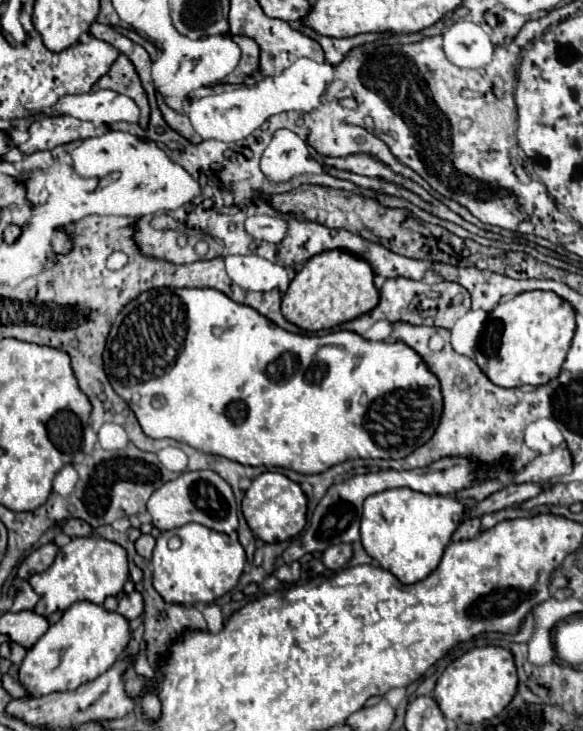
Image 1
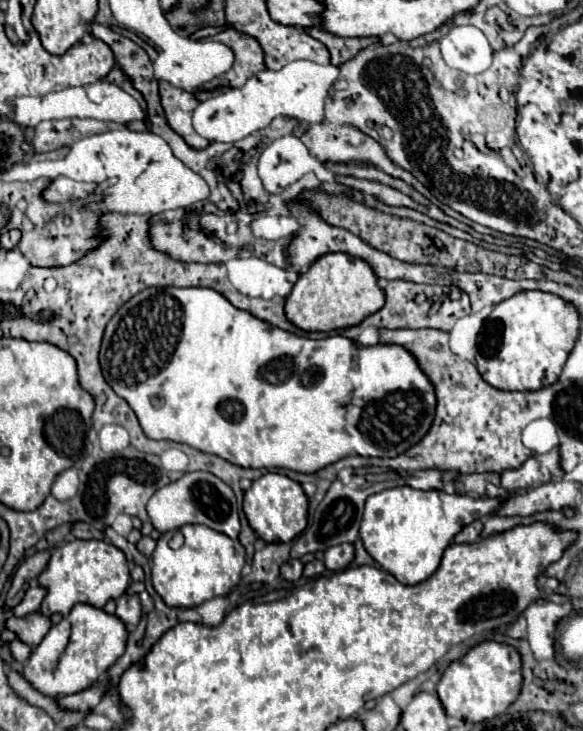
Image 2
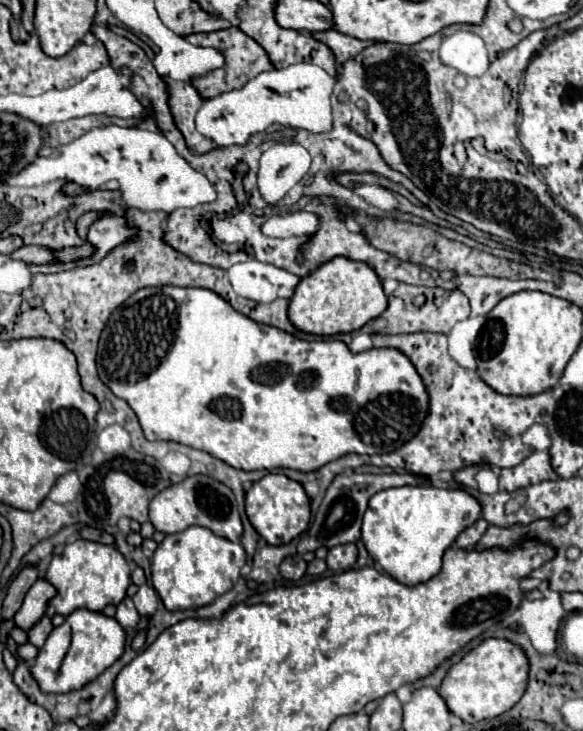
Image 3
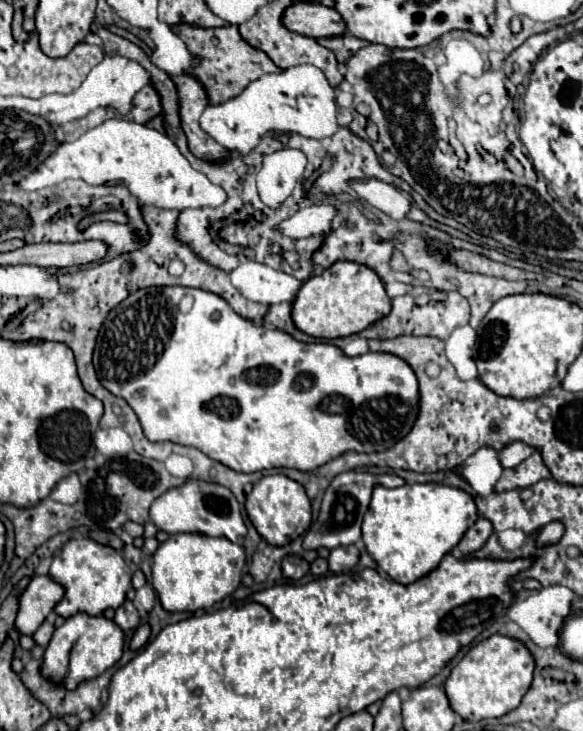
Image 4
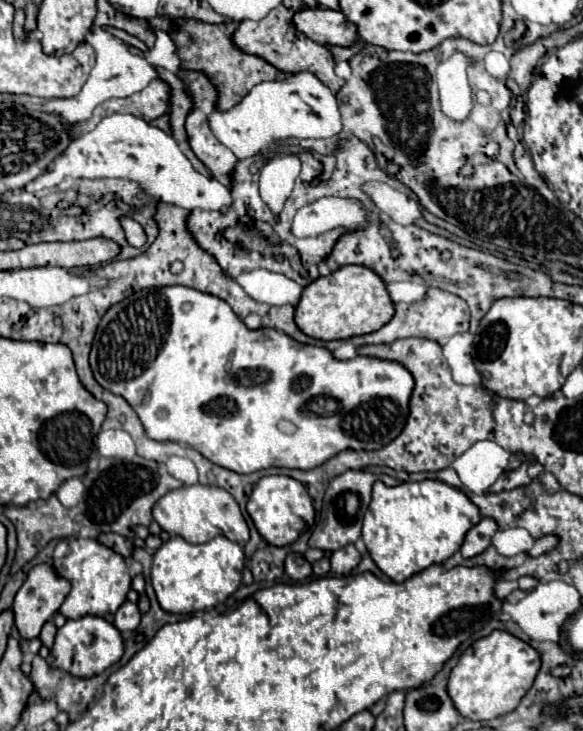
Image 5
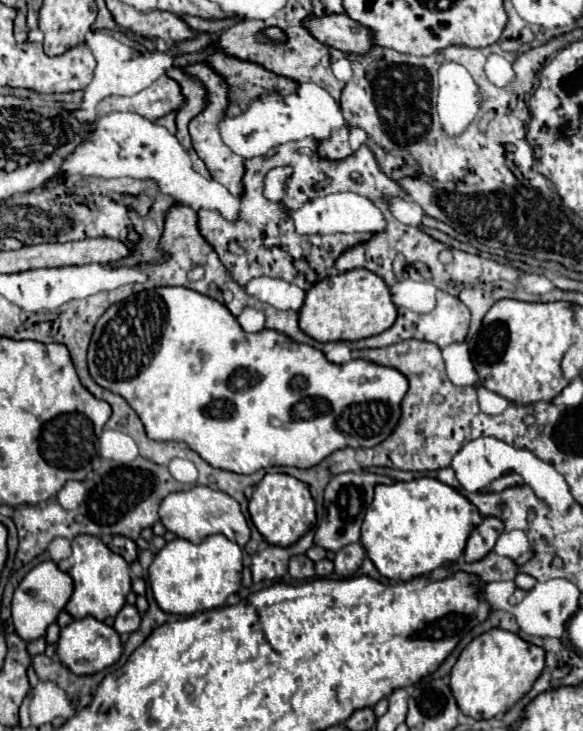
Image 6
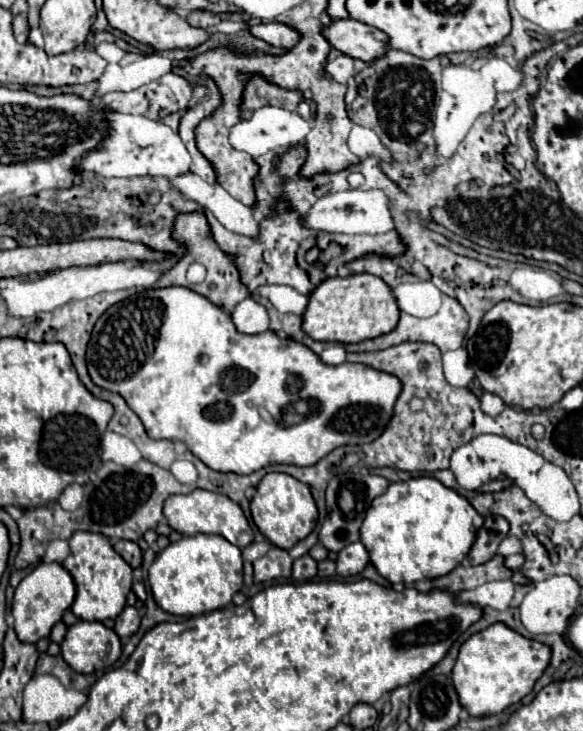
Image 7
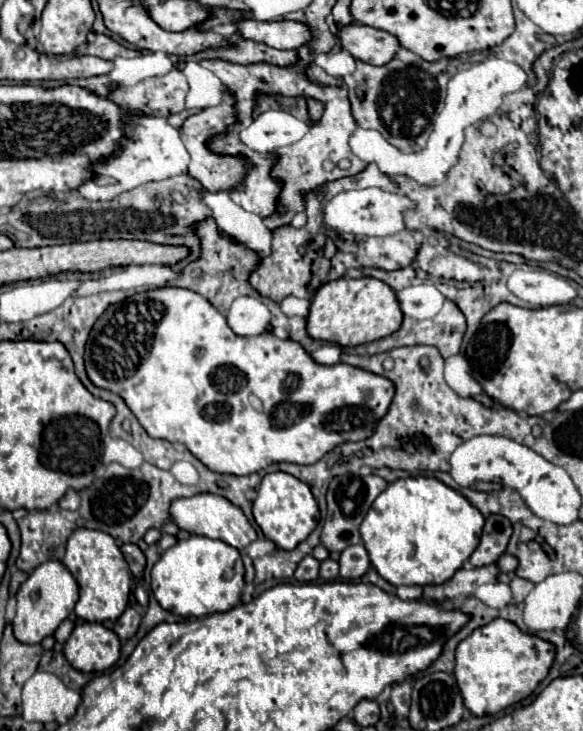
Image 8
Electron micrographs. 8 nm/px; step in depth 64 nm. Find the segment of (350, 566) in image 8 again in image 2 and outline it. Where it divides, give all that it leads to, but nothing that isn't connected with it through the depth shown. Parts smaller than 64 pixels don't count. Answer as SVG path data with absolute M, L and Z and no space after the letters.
M338 544L338 546L332 546L324 552L324 564L332 572L348 568L352 564L352 560L354 560L354 546L352 544Z

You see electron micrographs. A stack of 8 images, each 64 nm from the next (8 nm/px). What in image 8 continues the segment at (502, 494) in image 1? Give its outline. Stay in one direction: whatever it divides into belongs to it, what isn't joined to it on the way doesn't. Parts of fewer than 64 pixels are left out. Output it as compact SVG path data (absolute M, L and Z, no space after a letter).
M416 476L416 478L400 478L392 482L380 496L372 502L362 526L360 536L368 550L370 562L374 570L392 586L434 586L448 582L462 564L470 558L480 542L480 532L484 528L482 512L476 512L468 500L456 492L454 488L446 486L434 476Z

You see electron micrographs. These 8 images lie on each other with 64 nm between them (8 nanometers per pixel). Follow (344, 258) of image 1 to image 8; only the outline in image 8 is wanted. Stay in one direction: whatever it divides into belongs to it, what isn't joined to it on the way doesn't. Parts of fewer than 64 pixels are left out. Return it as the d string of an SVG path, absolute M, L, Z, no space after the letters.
M340 278L324 284L314 294L306 322L306 330L314 340L332 342L348 348L368 344L396 332L396 328L400 328L402 324L402 310L396 292L388 284L376 278Z

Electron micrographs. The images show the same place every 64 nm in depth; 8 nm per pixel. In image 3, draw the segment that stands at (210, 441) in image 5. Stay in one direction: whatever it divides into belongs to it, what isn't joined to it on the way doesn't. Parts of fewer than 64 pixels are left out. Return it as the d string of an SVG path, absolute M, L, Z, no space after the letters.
M160 286L160 288L142 288L134 292L122 306L118 306L106 328L102 330L98 356L96 356L100 380L118 396L124 398L130 408L136 412L144 436L148 440L172 440L198 450L212 454L214 458L230 464L238 470L272 470L272 468L292 468L300 472L312 472L324 464L344 456L344 454L388 454L394 448L408 442L420 428L422 420L428 414L428 394L424 390L422 378L418 376L412 362L394 348L372 348L360 354L352 354L344 342L338 340L318 340L306 342L284 330L258 324L248 316L236 312L222 296L206 288L178 288L178 286Z

